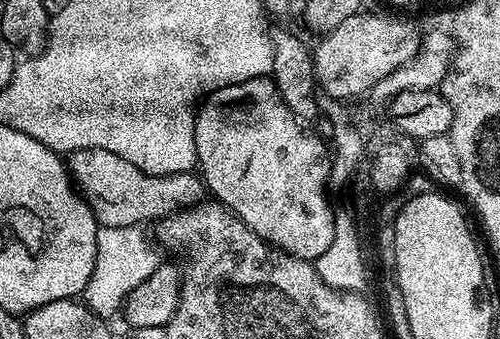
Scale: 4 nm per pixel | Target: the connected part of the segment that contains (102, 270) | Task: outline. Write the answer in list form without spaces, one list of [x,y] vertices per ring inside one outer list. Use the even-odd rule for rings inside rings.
[[[141,225],[128,228],[101,227],[96,236],[96,264],[92,268],[92,276],[88,280],[84,291],[85,305],[89,306],[93,314],[99,318],[109,319],[109,314],[114,314],[126,305],[126,297],[137,286],[144,284],[152,272],[160,265],[160,250],[157,245],[145,234]]]

